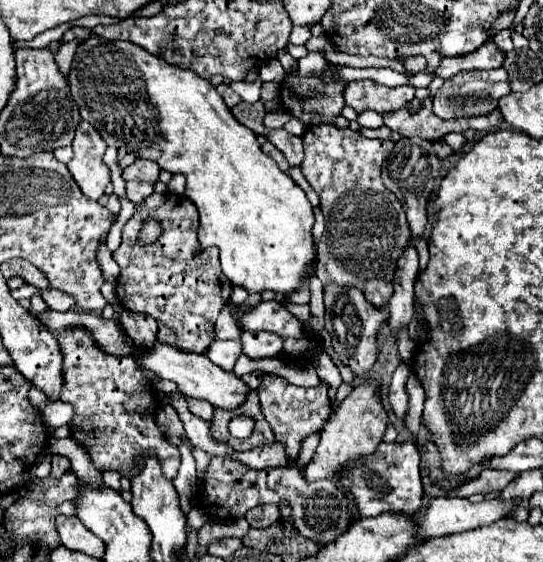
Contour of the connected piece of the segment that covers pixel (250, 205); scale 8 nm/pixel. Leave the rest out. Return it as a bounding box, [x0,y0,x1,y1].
[68,35,314,295]

